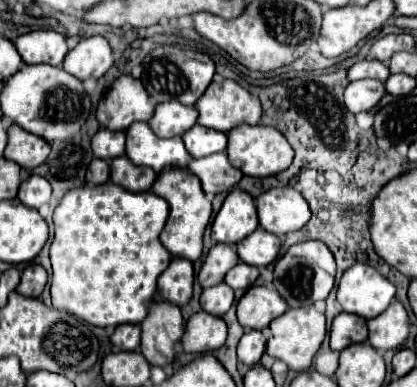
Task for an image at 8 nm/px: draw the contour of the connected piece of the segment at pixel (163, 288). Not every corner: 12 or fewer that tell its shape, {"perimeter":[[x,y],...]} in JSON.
{"perimeter":[[172,258],[158,296],[184,306],[192,296],[192,262]]}

